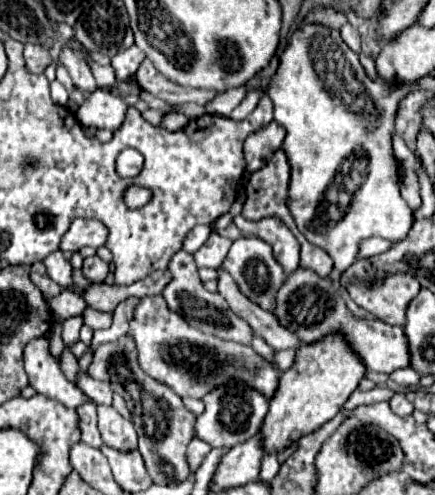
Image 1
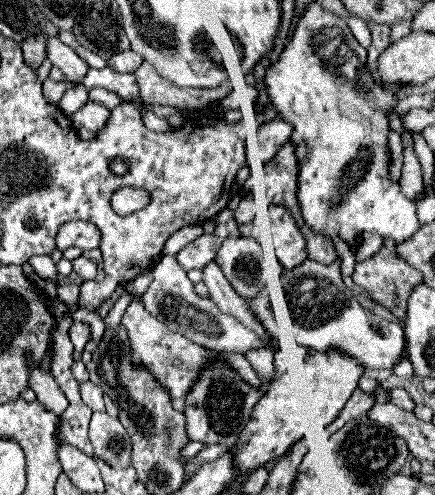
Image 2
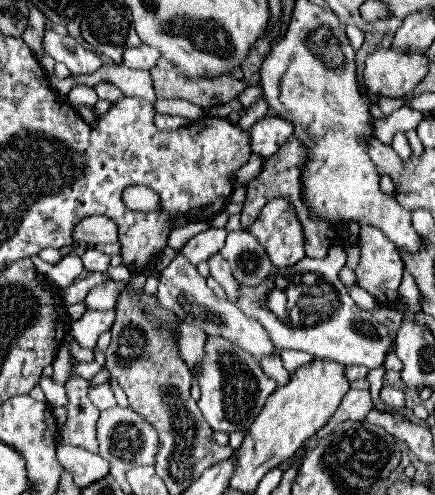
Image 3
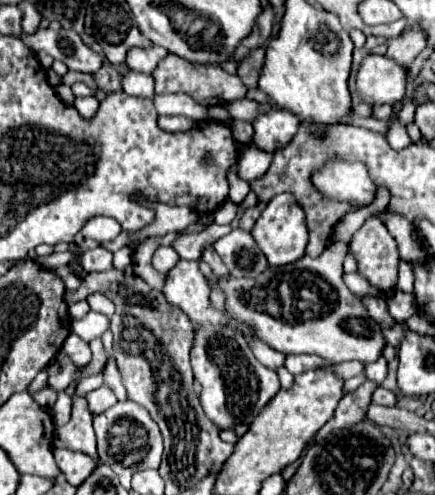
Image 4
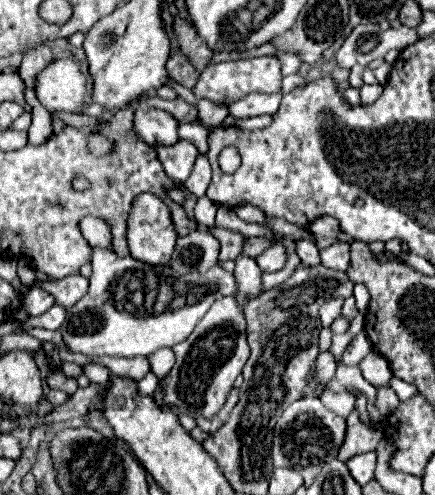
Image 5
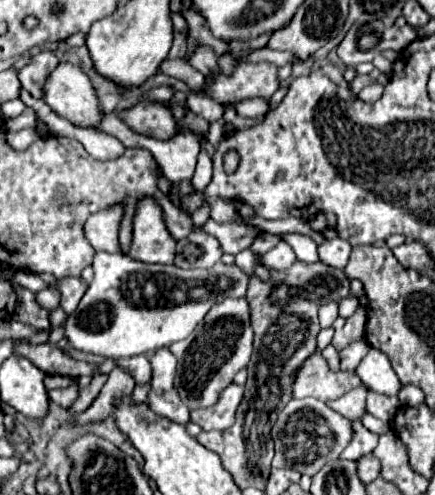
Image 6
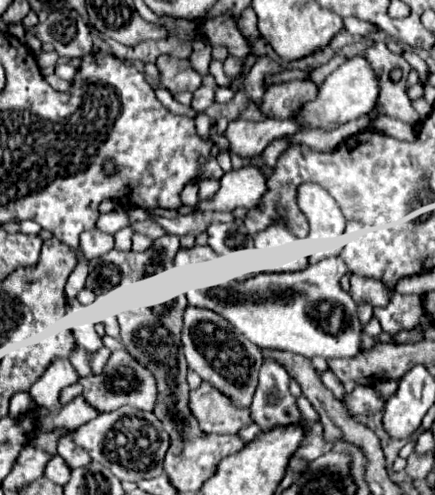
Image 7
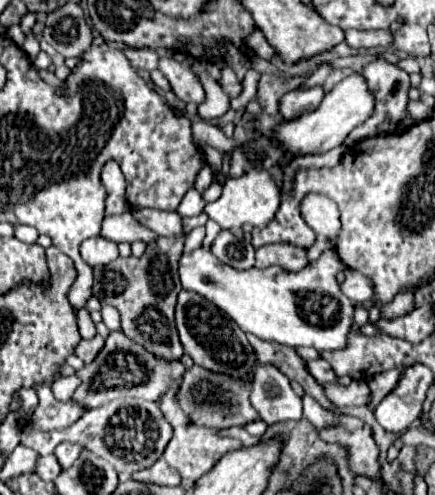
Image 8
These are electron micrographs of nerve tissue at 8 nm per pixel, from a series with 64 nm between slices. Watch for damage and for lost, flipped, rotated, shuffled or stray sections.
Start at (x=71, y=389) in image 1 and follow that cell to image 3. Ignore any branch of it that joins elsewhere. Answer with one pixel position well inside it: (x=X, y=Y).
(x=56, y=394)

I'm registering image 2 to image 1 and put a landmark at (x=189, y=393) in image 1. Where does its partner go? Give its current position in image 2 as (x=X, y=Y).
(x=173, y=399)

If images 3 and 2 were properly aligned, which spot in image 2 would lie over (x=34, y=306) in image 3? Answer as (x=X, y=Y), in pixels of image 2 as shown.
(x=28, y=308)

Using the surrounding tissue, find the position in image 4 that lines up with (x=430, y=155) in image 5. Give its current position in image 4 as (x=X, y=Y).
(x=4, y=155)

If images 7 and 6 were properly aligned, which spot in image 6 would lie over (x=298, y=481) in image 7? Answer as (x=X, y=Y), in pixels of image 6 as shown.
(x=138, y=476)

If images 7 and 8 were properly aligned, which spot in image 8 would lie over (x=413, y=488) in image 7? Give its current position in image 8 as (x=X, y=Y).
(x=409, y=478)

